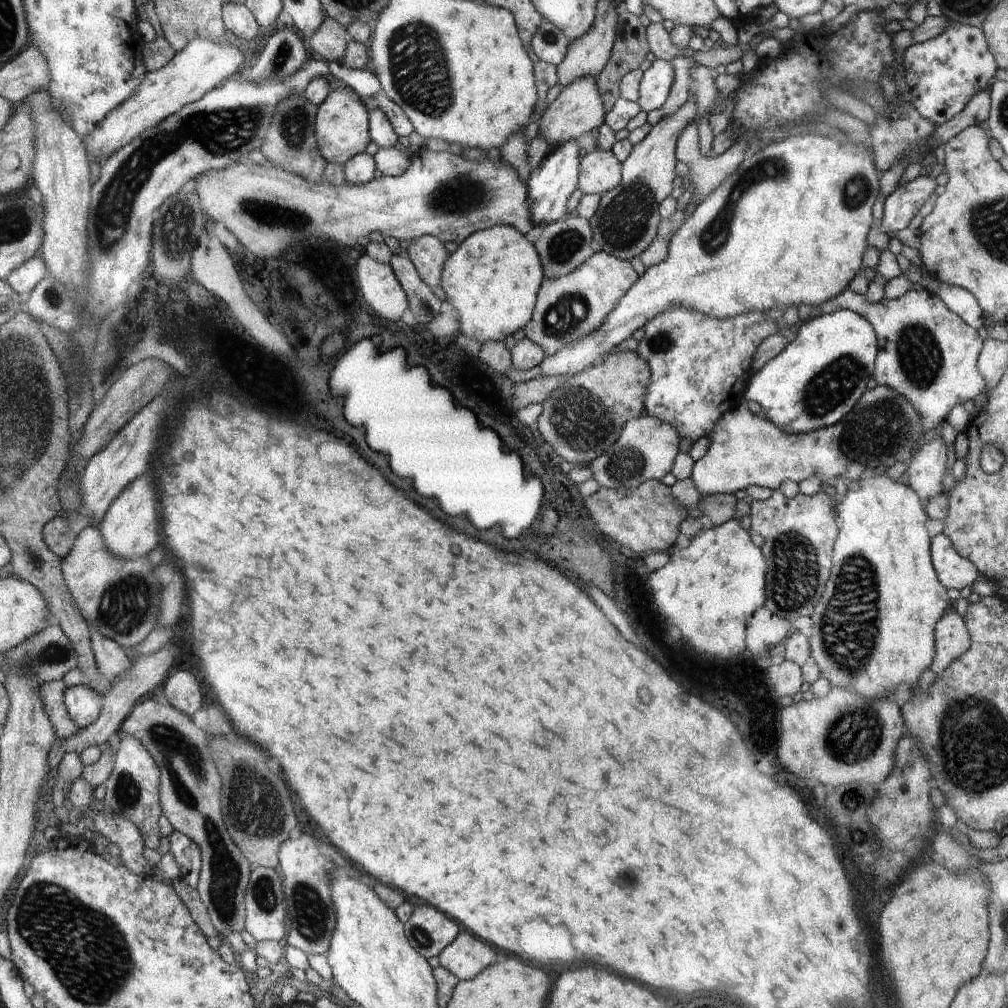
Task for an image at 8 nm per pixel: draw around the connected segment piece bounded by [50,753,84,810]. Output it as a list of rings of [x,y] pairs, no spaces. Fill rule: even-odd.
[[[74,753],[64,755],[57,767],[58,773],[55,779],[50,782],[54,810],[67,804],[69,788],[72,786],[73,781],[81,776],[84,768],[80,755]]]

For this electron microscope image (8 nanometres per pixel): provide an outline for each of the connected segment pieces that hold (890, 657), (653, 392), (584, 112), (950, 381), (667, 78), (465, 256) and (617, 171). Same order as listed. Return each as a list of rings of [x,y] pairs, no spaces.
[[[866,470],[858,480],[859,490],[847,490],[843,499],[834,508],[836,510],[836,516],[838,516],[840,534],[838,534],[838,540],[834,542],[832,574],[828,578],[828,584],[826,584],[826,590],[824,590],[822,600],[814,608],[816,614],[812,618],[810,646],[812,646],[812,656],[814,656],[814,660],[816,660],[822,676],[826,680],[830,680],[832,686],[856,690],[856,694],[860,694],[866,700],[878,700],[878,698],[888,698],[900,684],[906,683],[907,687],[912,688],[912,691],[915,689],[916,682],[920,680],[920,676],[924,674],[926,668],[930,669],[930,664],[934,660],[934,628],[936,628],[936,622],[944,616],[944,612],[951,609],[953,601],[946,594],[947,589],[938,580],[932,564],[931,539],[926,526],[930,519],[918,494],[909,485],[906,486],[900,481],[893,481],[886,473],[877,475],[877,472],[874,470]]]
[[[682,306],[656,314],[642,329],[645,336],[637,345],[637,354],[650,370],[650,384],[646,386],[646,394],[642,398],[644,414],[672,424],[680,438],[689,438],[692,442],[708,437],[718,418],[745,400],[744,390],[753,374],[751,365],[754,353],[764,338],[779,332],[778,324],[764,310],[754,310],[722,320]]]
[[[582,76],[574,80],[570,86],[564,86],[558,98],[547,106],[545,113],[540,121],[539,134],[546,136],[548,146],[552,149],[568,140],[578,139],[586,132],[597,131],[600,126],[605,124],[604,102],[596,86],[596,77]]]
[[[844,288],[838,296],[828,298],[837,310],[850,310],[862,316],[870,326],[874,328],[876,334],[876,346],[878,354],[874,360],[873,384],[892,388],[900,396],[904,396],[910,406],[914,406],[914,412],[918,412],[920,422],[922,422],[922,434],[936,428],[938,424],[944,422],[948,413],[957,404],[964,405],[964,402],[974,401],[976,396],[982,394],[985,382],[977,368],[978,358],[983,348],[983,341],[978,332],[965,324],[954,312],[951,312],[942,300],[929,292],[908,290],[900,298],[894,300],[884,300],[871,304],[865,296],[851,292],[849,288]]]
[[[657,59],[652,62],[650,68],[643,72],[639,85],[640,109],[648,115],[648,112],[660,109],[670,95],[674,85],[674,68],[670,61]]]
[[[507,225],[492,226],[475,234],[470,234],[445,262],[442,272],[442,290],[446,295],[446,309],[457,314],[460,334],[470,340],[490,342],[502,341],[513,336],[516,330],[524,329],[534,313],[536,296],[543,282],[541,259],[532,237],[522,235],[516,228]]]
[[[597,148],[581,159],[577,189],[583,195],[605,194],[617,188],[621,181],[621,163],[611,150]]]

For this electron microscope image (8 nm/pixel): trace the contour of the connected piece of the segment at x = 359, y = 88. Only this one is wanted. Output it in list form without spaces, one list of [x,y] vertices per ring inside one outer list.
[[[326,61],[326,64],[328,64],[330,74],[336,80],[340,80],[344,85],[352,88],[360,97],[368,98],[382,92],[378,78],[374,74],[370,74],[368,70],[350,69],[340,61]]]

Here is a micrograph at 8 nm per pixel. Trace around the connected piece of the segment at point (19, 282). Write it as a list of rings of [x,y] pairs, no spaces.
[[[37,254],[28,262],[24,262],[18,269],[14,269],[5,281],[17,294],[28,296],[48,276],[48,268]]]

